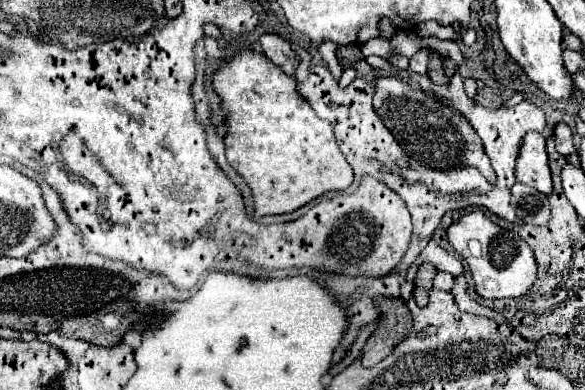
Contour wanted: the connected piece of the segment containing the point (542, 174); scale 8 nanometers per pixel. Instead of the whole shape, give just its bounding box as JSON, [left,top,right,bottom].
[515,132,553,194]

